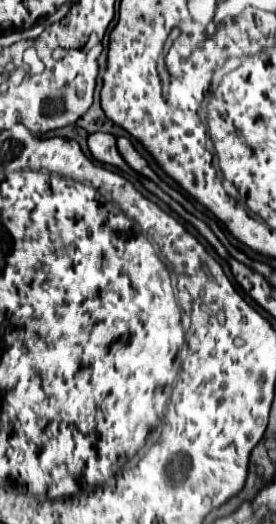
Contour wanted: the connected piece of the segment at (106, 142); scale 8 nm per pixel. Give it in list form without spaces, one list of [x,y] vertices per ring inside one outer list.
[[[110,133],[88,135],[88,149],[96,161],[118,167],[124,173],[128,171],[128,165],[122,161],[122,157],[118,157],[116,145],[114,145],[114,135],[110,135]]]

